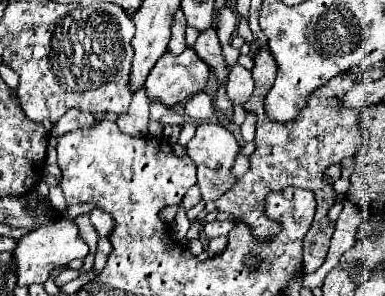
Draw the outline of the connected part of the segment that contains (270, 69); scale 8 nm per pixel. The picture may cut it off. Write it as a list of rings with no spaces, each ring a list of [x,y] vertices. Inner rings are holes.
[[[262,48],[254,54],[252,78],[256,82],[256,88],[250,100],[244,104],[244,110],[250,114],[256,114],[258,118],[256,138],[254,138],[256,150],[250,154],[250,170],[242,178],[238,178],[226,194],[222,194],[216,200],[216,208],[248,224],[258,238],[266,238],[266,236],[270,238],[280,230],[280,226],[274,220],[270,220],[270,216],[266,216],[266,210],[264,210],[266,196],[270,192],[278,192],[288,186],[314,192],[316,216],[303,240],[303,272],[308,274],[308,272],[318,270],[324,264],[330,238],[334,232],[334,224],[328,222],[326,214],[330,206],[334,204],[336,194],[332,186],[322,180],[324,170],[332,164],[338,164],[342,158],[354,156],[358,148],[362,148],[362,142],[364,142],[362,124],[360,124],[362,110],[346,108],[342,102],[342,96],[358,84],[358,78],[352,72],[342,72],[334,76],[330,82],[326,82],[322,88],[310,94],[310,104],[306,106],[306,112],[302,112],[302,116],[298,116],[298,120],[294,120],[292,124],[274,124],[264,112],[264,98],[276,78],[276,62],[270,56],[270,50]]]

